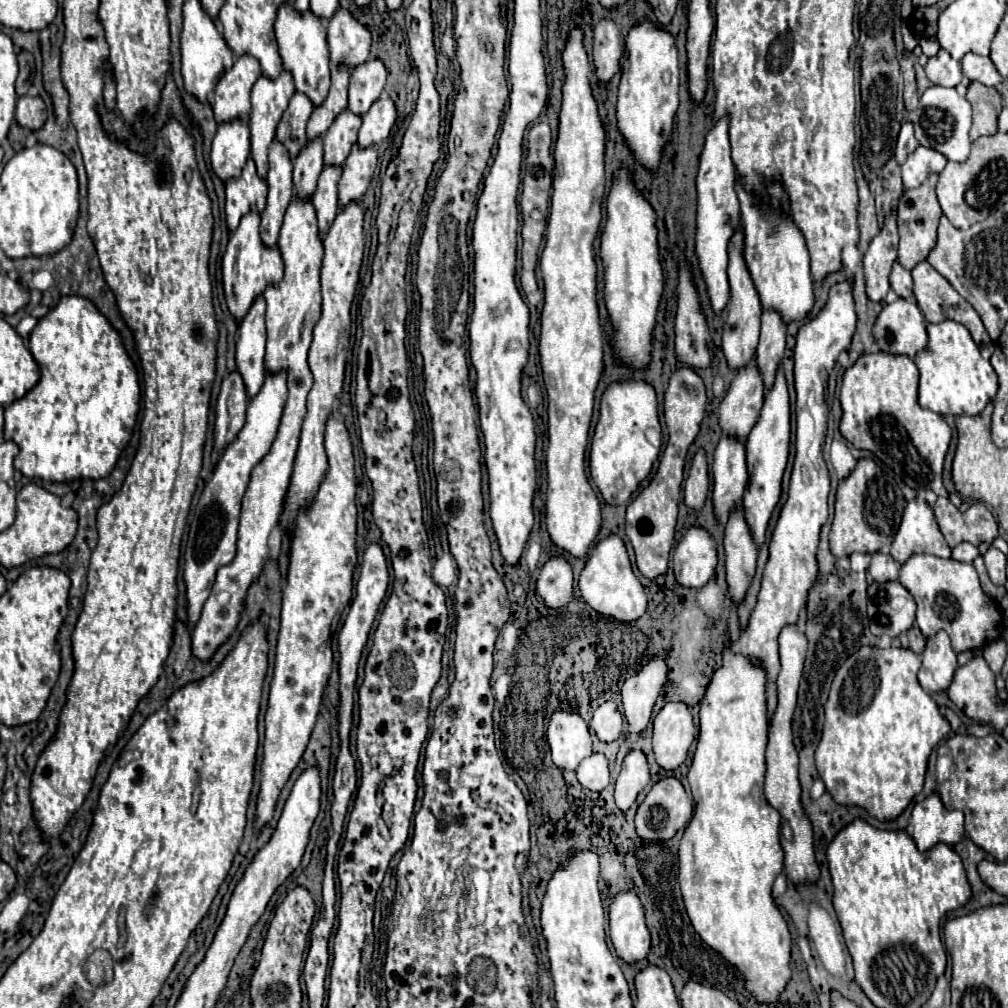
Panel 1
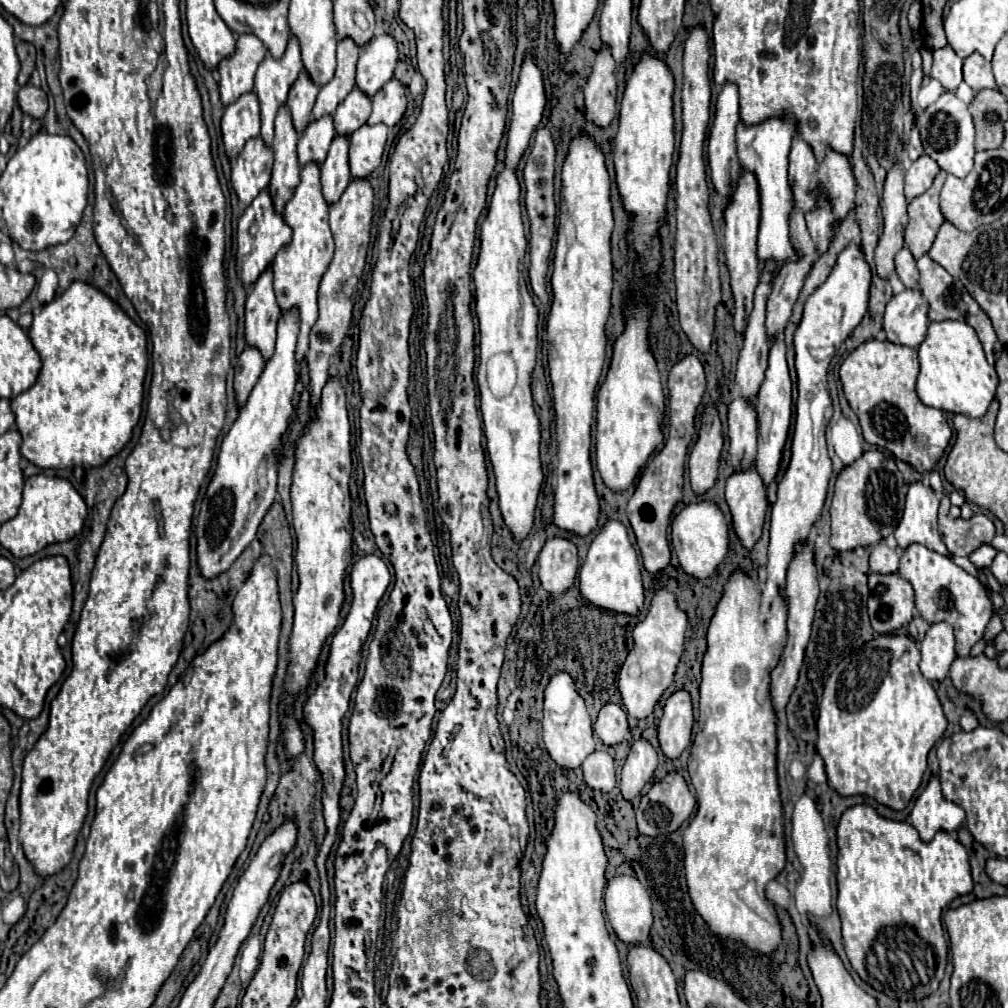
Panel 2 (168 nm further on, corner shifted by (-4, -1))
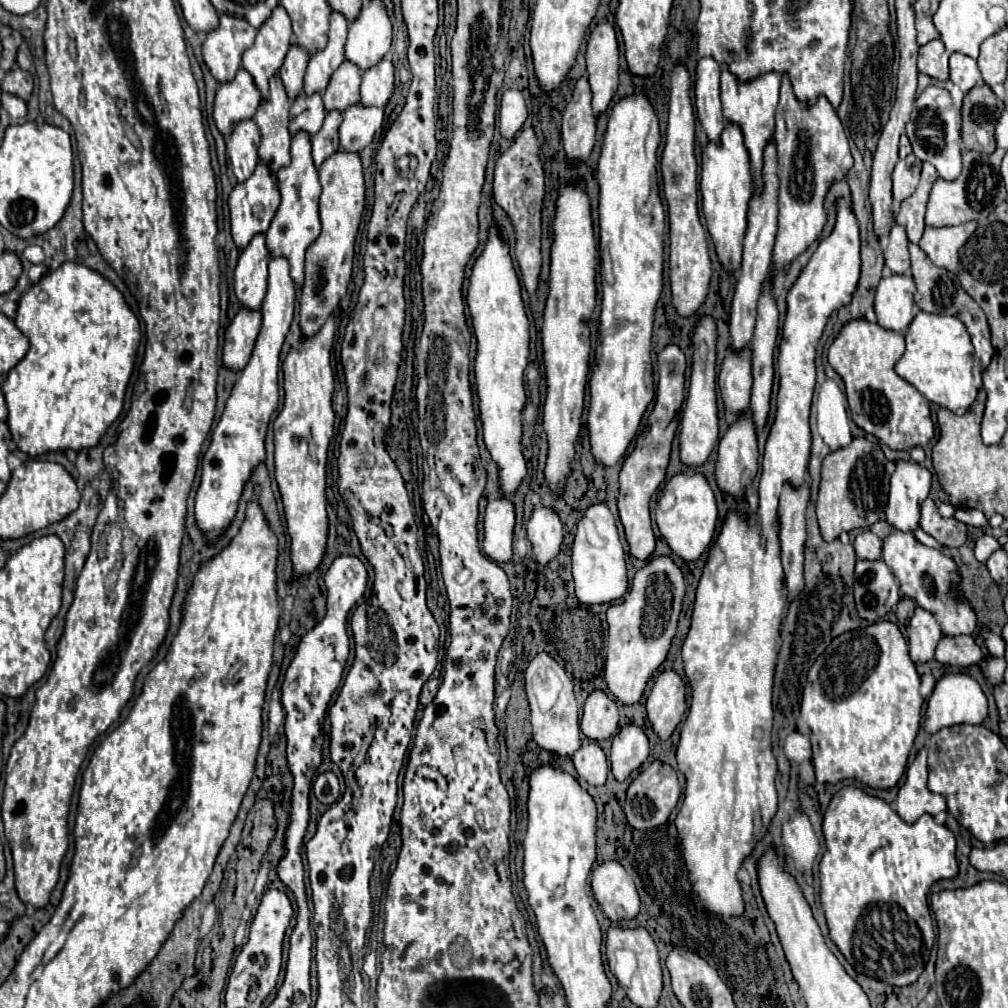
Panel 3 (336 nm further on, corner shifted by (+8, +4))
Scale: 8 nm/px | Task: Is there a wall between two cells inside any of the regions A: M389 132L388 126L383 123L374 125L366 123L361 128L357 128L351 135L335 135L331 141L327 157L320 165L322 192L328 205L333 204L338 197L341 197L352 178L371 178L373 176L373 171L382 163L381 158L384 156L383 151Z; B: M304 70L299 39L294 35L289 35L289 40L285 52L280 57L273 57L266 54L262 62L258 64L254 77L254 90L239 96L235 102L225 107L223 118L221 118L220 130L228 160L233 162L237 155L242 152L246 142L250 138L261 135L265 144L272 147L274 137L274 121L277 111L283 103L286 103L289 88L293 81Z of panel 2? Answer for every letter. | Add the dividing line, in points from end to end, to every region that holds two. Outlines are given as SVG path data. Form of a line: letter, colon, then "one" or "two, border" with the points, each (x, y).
A: two, border (350, 135), (347, 156), (349, 172), (352, 177)
B: two, border (254, 90), (259, 102), (260, 134)

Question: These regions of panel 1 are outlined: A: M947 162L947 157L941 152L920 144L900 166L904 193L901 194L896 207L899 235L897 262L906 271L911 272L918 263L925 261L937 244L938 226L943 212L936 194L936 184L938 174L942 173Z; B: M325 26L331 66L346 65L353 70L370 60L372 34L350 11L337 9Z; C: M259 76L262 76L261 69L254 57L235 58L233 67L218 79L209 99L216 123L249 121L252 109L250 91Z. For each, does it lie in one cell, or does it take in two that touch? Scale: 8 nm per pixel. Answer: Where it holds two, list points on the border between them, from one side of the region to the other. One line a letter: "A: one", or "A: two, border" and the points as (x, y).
A: two, border (937, 174), (933, 172), (917, 186), (904, 190)
B: one
C: one

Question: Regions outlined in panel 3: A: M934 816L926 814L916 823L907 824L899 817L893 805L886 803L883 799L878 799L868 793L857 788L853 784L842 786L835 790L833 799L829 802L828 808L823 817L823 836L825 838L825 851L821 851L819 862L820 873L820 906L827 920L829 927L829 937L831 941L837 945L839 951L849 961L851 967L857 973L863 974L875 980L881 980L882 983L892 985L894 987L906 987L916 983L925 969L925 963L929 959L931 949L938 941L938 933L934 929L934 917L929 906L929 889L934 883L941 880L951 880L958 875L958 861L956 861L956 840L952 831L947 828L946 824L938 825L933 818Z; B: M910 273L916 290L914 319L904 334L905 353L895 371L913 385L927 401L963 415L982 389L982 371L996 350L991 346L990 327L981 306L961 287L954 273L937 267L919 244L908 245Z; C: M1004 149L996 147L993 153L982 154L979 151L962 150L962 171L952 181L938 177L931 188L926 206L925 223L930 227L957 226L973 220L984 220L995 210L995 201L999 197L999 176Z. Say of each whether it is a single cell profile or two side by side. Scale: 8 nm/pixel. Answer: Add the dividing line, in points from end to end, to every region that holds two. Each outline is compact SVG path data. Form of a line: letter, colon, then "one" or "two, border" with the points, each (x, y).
A: one
B: two, border (917, 310), (955, 316), (968, 332), (973, 351), (984, 367)
C: one

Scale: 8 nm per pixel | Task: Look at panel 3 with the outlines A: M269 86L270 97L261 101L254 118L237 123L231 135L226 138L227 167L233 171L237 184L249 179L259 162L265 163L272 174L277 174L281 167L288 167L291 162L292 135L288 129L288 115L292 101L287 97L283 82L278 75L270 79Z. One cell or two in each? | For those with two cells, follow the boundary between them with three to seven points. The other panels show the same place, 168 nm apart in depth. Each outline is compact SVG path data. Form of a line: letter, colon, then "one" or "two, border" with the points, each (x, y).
A: two, border (253, 119), (260, 132), (260, 140), (257, 147), (259, 161)

